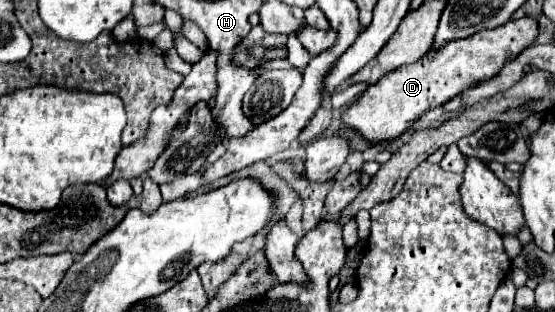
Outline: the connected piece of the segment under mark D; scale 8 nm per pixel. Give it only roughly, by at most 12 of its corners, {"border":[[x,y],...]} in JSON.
{"border":[[534,18],[448,42],[384,74],[344,110],[392,140],[494,78],[538,34]]}

